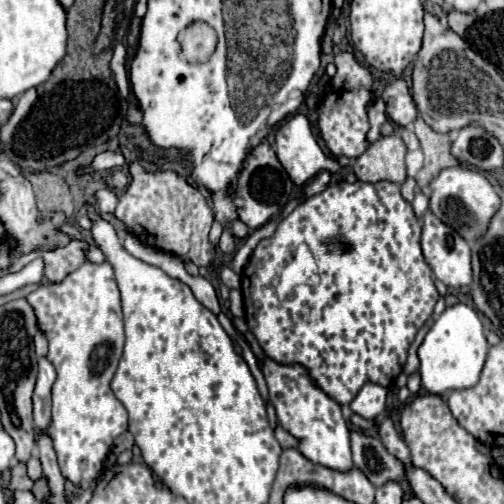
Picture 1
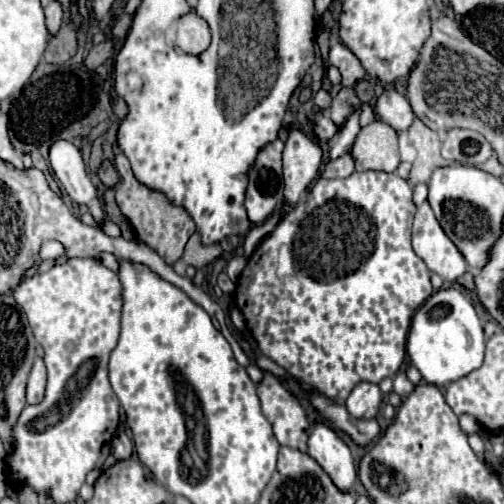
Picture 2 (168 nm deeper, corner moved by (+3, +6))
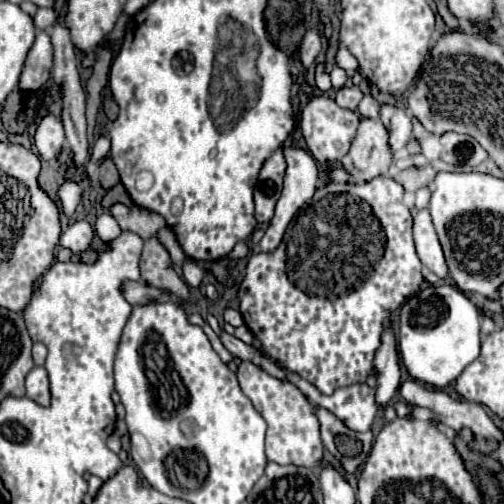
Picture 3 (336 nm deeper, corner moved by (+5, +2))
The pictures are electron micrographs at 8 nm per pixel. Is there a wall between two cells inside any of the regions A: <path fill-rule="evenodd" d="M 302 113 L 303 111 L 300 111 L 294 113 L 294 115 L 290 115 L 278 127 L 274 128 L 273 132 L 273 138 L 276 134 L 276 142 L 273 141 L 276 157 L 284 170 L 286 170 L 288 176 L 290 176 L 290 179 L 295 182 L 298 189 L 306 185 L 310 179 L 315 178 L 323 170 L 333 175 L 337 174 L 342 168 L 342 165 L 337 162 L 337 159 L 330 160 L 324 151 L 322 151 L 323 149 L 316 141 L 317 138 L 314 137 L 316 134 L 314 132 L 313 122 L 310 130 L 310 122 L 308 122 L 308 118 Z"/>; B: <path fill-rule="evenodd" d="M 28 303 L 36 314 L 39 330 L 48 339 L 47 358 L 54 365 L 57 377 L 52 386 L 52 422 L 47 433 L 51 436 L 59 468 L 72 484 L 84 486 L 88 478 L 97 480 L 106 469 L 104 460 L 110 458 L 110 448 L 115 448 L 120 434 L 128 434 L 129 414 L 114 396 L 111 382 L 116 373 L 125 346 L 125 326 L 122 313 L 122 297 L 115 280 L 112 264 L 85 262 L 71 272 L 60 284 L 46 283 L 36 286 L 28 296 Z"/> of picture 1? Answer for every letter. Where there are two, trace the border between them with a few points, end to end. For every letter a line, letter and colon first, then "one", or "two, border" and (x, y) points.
A: one
B: one

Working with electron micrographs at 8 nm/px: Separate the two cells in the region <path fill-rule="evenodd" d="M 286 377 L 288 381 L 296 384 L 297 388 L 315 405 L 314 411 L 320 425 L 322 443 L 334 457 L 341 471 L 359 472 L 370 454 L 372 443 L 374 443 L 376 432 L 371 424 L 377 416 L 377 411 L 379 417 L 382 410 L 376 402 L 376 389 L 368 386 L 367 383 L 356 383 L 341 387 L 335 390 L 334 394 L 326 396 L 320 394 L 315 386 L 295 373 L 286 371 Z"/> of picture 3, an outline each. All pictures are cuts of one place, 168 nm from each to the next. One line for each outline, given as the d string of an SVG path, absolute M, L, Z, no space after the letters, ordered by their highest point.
M286 371L288 381L296 384L297 388L316 406L322 406L335 414L350 430L366 432L373 430L375 416L380 416L382 408L376 402L376 389L367 383L356 383L341 387L334 394L320 394L315 386L306 382L299 375Z
M316 405L314 411L320 425L322 443L338 467L348 473L359 472L370 454L375 430L356 432L326 408Z

